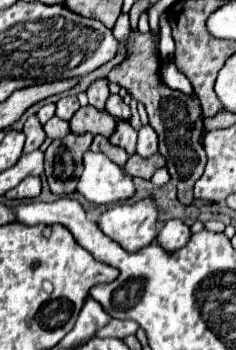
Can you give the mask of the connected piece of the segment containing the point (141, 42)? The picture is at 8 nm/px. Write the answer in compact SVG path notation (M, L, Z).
M130 29L128 39L126 39L126 59L110 71L108 79L112 83L126 87L136 101L142 101L146 105L150 125L156 129L158 139L160 139L160 153L166 159L166 167L170 171L172 181L178 185L178 199L184 205L190 205L194 199L192 187L204 173L204 165L206 165L206 153L202 147L202 135L204 135L202 105L198 103L198 97L194 93L184 95L164 85L160 77L158 45L160 45L158 33L152 33L152 31L142 33L138 29Z

